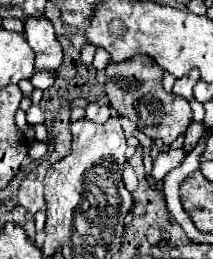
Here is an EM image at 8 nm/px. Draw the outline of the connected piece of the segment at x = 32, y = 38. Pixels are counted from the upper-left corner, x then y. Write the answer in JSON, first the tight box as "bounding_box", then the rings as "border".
{"bounding_box":[24,18,62,72],"border":[[[30,18],[24,22],[26,42],[36,52],[36,70],[54,72],[62,64],[62,44],[56,40],[54,26],[46,18]]]}

